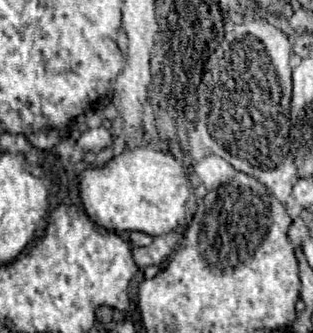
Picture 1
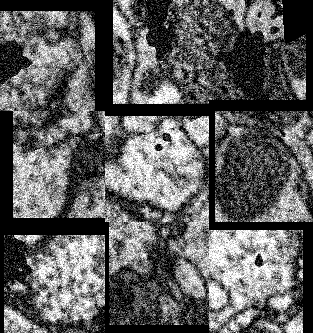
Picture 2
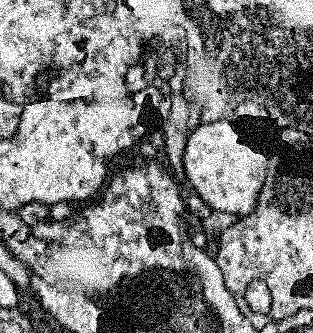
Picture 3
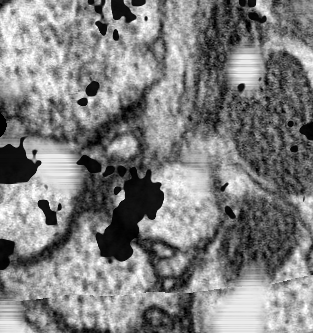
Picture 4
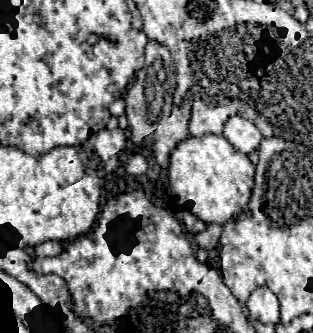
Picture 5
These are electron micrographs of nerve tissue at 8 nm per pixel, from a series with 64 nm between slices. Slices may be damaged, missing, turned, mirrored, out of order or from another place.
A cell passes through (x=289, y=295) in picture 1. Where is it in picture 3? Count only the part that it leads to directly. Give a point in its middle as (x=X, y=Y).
(x=295, y=239)

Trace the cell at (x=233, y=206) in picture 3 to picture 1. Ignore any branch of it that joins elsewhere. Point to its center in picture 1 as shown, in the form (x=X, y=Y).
(x=144, y=190)

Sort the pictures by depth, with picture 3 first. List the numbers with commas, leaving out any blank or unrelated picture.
3, 5, 2, 4, 1

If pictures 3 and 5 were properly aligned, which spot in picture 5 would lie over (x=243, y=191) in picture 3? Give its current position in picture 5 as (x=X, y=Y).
(x=236, y=202)

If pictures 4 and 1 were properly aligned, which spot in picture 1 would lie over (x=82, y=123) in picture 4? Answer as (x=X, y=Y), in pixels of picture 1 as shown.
(x=51, y=118)

